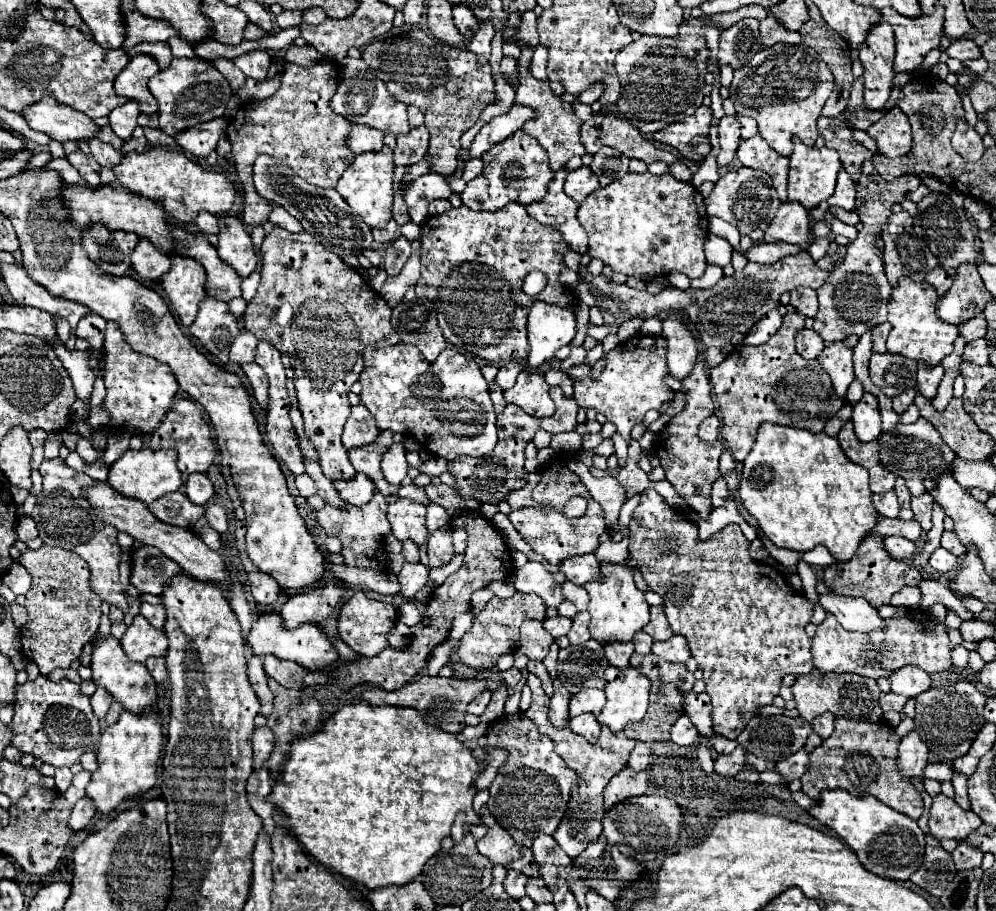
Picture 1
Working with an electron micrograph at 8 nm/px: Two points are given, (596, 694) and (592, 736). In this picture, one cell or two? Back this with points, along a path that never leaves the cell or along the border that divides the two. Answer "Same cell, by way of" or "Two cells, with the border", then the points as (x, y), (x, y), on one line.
Two cells, with the border (571, 717), (577, 717), (578, 715), (583, 715), (584, 713), (594, 714), (595, 716), (597, 716)

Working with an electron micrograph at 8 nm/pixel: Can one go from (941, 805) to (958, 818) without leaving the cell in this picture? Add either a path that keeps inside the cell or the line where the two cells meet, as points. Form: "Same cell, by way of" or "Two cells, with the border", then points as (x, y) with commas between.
Same cell, by way of (950, 813)

